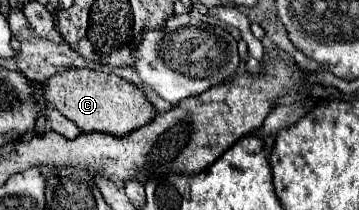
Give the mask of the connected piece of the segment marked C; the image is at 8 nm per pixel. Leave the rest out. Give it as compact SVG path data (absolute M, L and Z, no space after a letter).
M72 68L50 76L42 86L46 102L52 104L62 116L72 120L82 132L106 132L114 136L126 136L136 128L148 124L156 114L144 92L116 74L106 74L88 68Z

